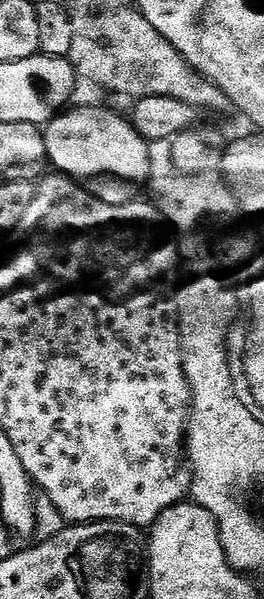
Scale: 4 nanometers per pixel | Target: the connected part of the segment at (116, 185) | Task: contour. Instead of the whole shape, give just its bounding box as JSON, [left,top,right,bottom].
[44,106,149,204]

